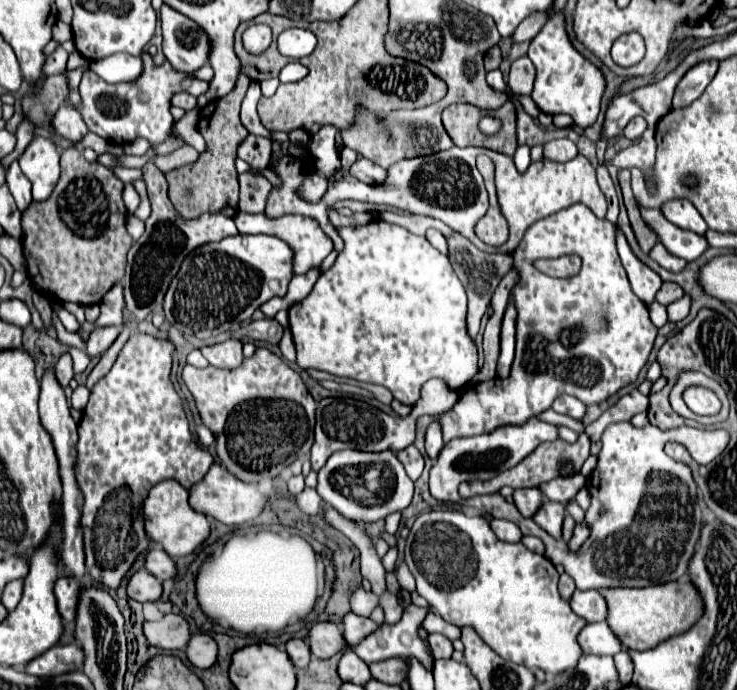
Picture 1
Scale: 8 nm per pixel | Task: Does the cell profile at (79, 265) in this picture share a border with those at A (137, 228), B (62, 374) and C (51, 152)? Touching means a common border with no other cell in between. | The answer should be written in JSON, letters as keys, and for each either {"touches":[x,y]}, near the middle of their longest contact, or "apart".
{"A":{"touches":[126,229]},"B":"apart","C":{"touches":[56,184]}}

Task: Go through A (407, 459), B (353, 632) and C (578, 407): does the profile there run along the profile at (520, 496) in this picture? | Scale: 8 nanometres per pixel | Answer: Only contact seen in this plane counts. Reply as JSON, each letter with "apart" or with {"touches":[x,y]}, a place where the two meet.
{"A":"apart","B":"apart","C":"apart"}

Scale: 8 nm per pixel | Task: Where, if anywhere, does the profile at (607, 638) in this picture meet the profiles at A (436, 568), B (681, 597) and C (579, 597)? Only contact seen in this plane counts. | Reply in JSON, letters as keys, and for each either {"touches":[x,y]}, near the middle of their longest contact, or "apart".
{"A":{"touches":[578,636]},"B":{"touches":[616,634]},"C":{"touches":[597,621]}}

